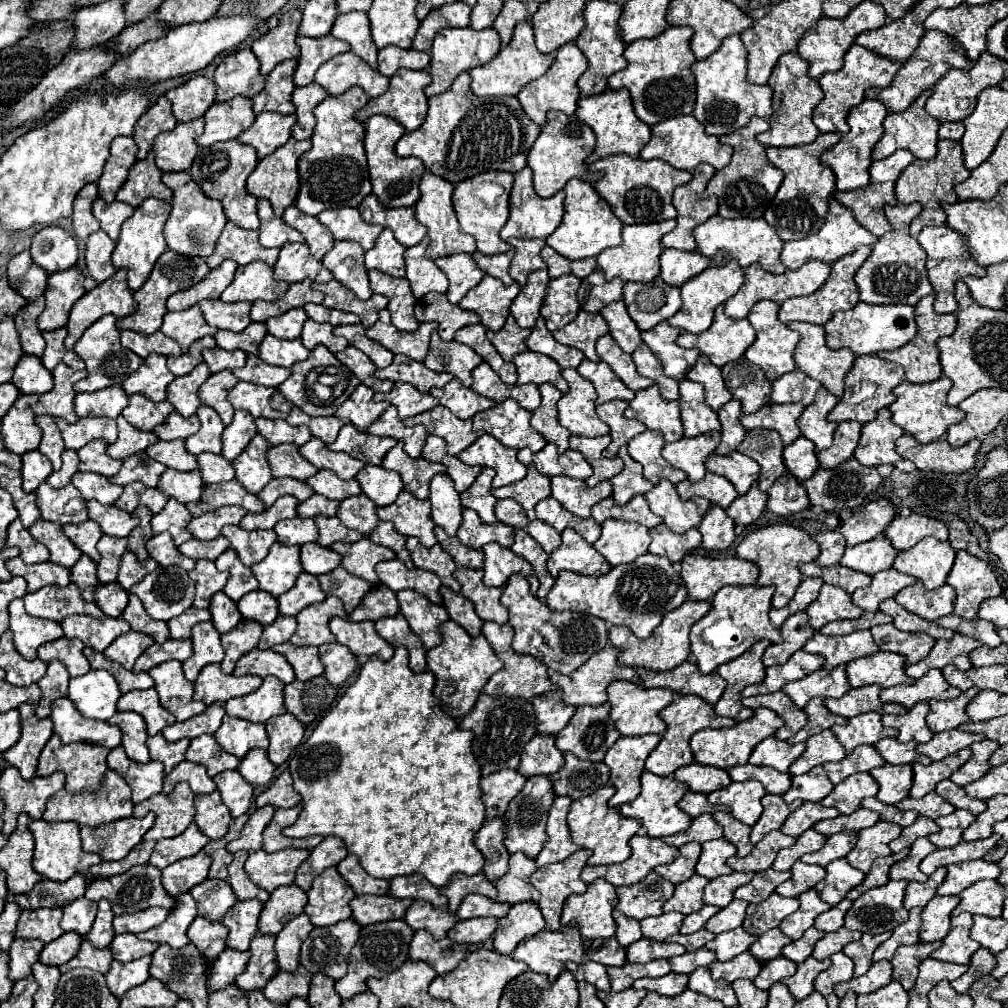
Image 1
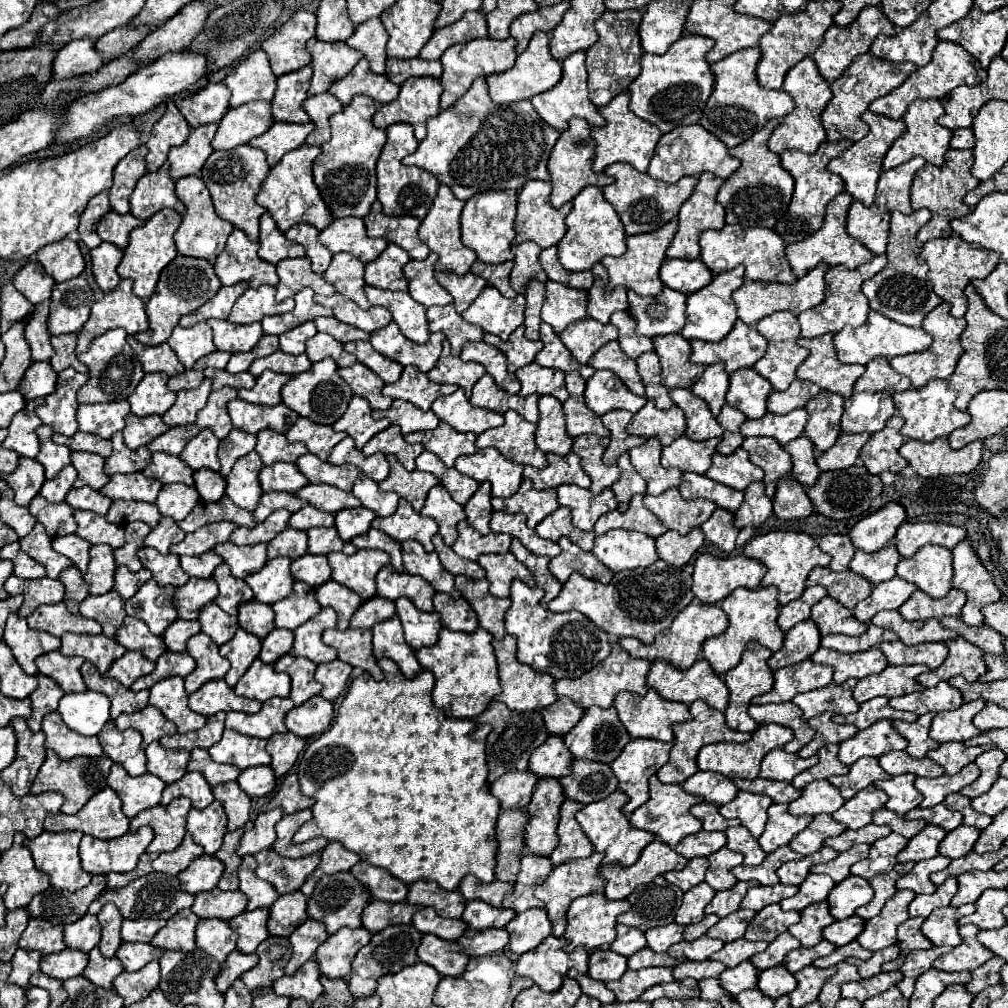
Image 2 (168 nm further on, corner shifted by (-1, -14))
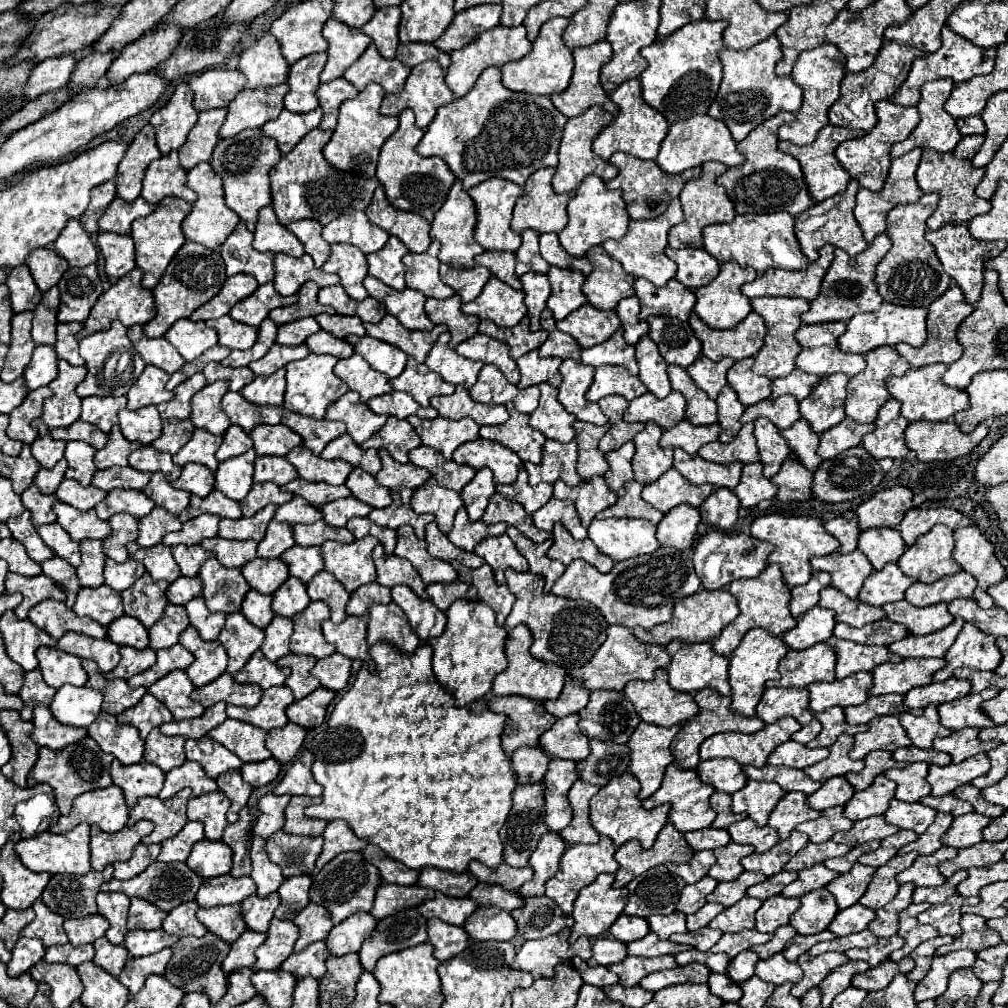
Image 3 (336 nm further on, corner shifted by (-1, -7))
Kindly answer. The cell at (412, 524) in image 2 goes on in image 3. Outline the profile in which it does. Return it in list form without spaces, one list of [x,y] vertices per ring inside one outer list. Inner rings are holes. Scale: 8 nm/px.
[[[390,491],[390,495],[392,495],[392,505],[388,505],[386,509],[372,509],[368,519],[376,525],[384,525],[384,527],[390,527],[390,529],[398,529],[400,525],[412,525],[418,539],[424,539],[424,527],[430,521],[434,521],[434,515],[414,513],[410,505],[404,505],[400,501],[398,491]]]

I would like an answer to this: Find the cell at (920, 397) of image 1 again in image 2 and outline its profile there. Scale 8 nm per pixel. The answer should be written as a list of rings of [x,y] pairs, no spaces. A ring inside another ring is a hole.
[[[932,380],[922,390],[906,390],[894,394],[894,404],[898,408],[898,414],[904,418],[902,436],[908,440],[920,440],[920,442],[934,442],[938,438],[950,436],[956,428],[966,426],[970,422],[970,414],[960,412],[954,408],[954,390],[950,388],[948,380]]]

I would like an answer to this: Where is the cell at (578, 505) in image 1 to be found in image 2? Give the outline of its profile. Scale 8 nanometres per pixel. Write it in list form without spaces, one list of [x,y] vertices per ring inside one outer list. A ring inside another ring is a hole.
[[[562,484],[556,488],[556,492],[560,506],[572,510],[572,524],[580,530],[592,530],[602,514],[616,508],[616,498],[610,488],[596,496],[590,490],[578,488],[574,484]]]

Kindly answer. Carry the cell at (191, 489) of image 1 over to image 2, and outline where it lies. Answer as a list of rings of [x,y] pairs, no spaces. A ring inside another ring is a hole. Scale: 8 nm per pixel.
[[[166,484],[162,486],[156,506],[160,508],[162,516],[170,516],[174,520],[184,520],[190,510],[198,504],[200,496],[194,486],[182,486],[182,484]]]

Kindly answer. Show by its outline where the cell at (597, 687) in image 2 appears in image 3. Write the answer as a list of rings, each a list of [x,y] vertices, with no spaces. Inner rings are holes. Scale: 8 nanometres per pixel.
[[[610,625],[606,633],[608,633],[606,641],[594,653],[594,657],[590,659],[590,663],[586,663],[584,667],[574,669],[570,673],[570,677],[580,677],[584,681],[584,687],[588,687],[590,691],[594,691],[594,689],[618,689],[618,691],[622,691],[628,681],[634,681],[634,679],[650,681],[654,677],[656,669],[668,667],[670,661],[672,661],[672,657],[668,655],[668,651],[666,651],[664,645],[640,643],[632,635],[632,631],[628,627]]]

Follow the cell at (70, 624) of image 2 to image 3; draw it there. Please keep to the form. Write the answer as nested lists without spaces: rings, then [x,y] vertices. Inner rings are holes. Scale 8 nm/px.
[[[52,599],[42,601],[36,607],[32,607],[30,613],[28,613],[28,619],[36,627],[40,627],[48,635],[52,635],[54,639],[60,639],[68,631],[84,633],[84,635],[94,637],[94,639],[104,639],[106,637],[106,627],[104,625],[96,623],[90,617],[78,617],[64,603],[52,601]]]

